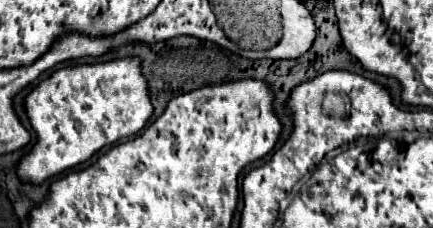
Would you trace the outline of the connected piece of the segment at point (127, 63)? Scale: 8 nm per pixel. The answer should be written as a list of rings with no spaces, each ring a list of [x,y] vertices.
[[[138,56],[60,68],[24,98],[24,110],[36,134],[36,144],[16,164],[16,176],[20,182],[36,186],[90,160],[102,144],[108,146],[136,134],[154,114],[148,80],[142,74],[142,60]]]

